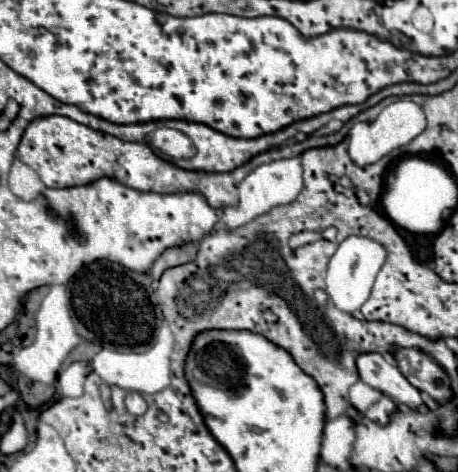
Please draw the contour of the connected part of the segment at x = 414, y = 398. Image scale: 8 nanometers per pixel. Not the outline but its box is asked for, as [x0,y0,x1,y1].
[357,354,423,408]

